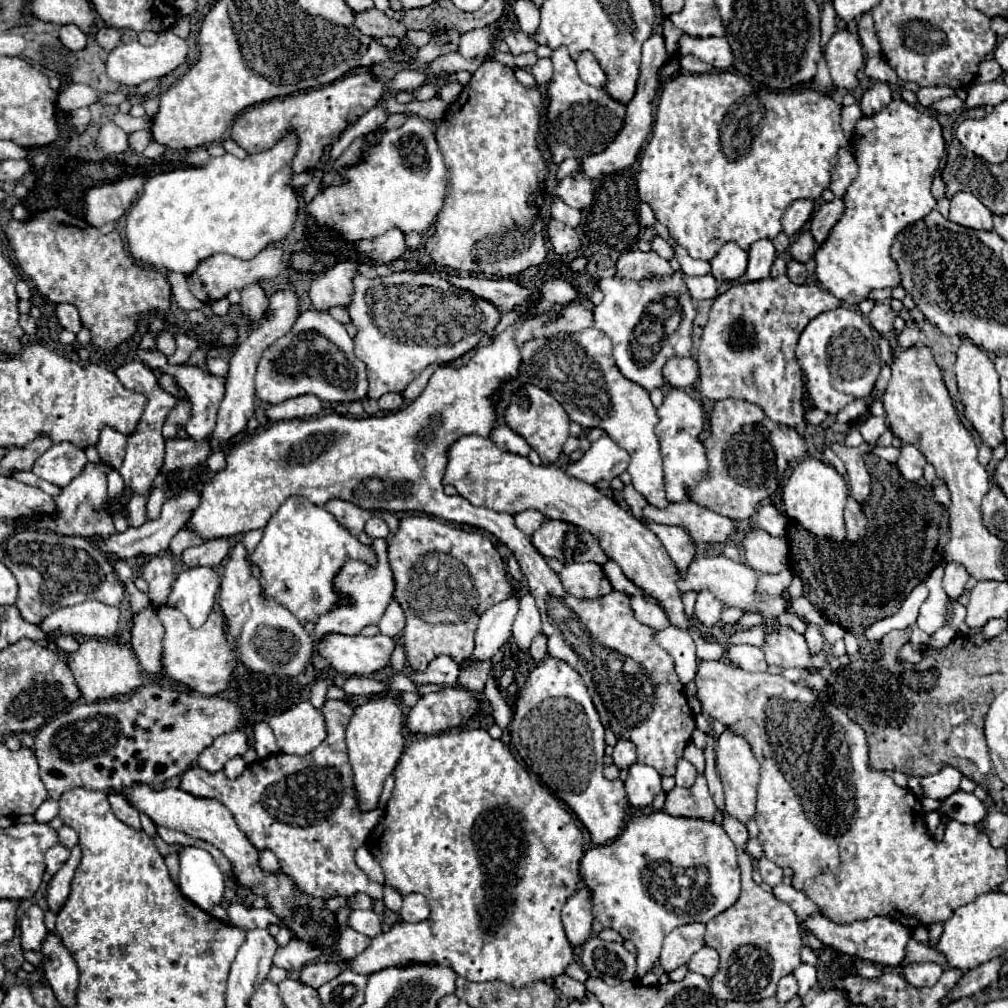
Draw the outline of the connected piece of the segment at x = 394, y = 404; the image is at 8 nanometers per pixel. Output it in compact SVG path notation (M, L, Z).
M384 394L384 396L380 396L378 398L378 404L380 404L380 410L384 410L384 412L396 412L396 410L400 410L402 408L402 404L404 404L404 398L400 396L400 394Z

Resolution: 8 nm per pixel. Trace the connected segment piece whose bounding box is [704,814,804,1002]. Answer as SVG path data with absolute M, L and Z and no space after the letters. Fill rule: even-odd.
M724 814L722 828L732 838L738 850L738 866L742 870L742 894L734 906L718 914L706 924L704 942L720 954L720 968L710 980L712 994L720 1000L740 1000L740 1002L758 1002L776 994L778 980L792 974L800 964L802 934L800 922L792 908L774 898L774 894L764 892L752 880L752 858L746 854L748 830L746 826Z

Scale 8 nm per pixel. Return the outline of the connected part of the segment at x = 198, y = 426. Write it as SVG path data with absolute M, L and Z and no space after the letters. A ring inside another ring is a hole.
M138 350L138 356L152 370L160 370L160 372L166 372L170 376L176 376L176 380L184 386L184 390L192 394L192 396L188 396L190 402L192 402L192 414L190 414L190 420L186 422L186 432L194 440L208 438L212 434L214 426L216 426L216 412L218 412L218 406L220 406L220 402L224 398L224 382L226 382L226 378L224 376L214 376L208 370L200 370L198 366L174 366L174 364L168 364L166 356L162 356L162 352L158 352L158 350L156 352Z

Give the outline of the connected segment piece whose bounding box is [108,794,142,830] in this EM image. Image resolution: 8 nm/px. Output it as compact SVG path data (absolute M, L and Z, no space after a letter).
M110 794L108 800L110 800L112 812L116 814L116 818L120 818L126 826L130 826L134 830L142 828L140 826L140 814L138 814L138 810L122 794Z

